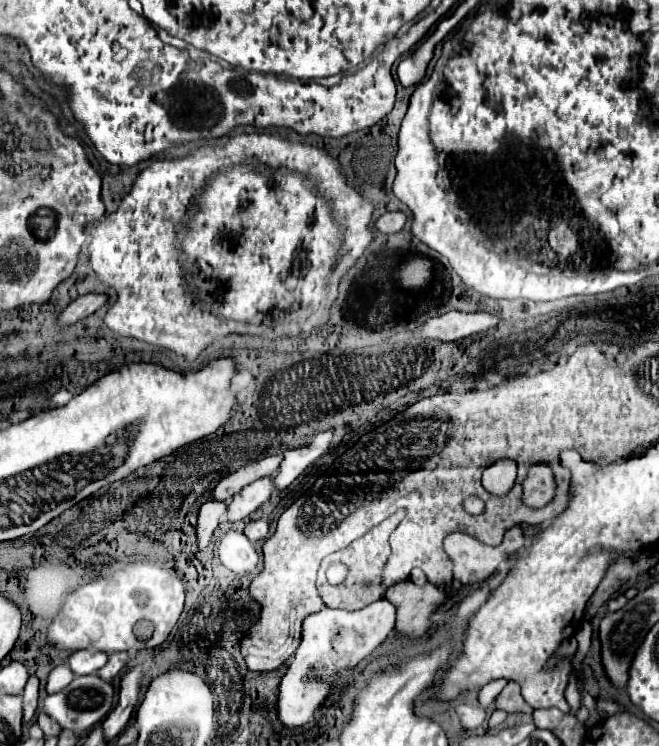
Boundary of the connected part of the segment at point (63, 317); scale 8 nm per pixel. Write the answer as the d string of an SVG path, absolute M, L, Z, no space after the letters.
M84 294L78 300L74 300L62 314L60 314L60 324L74 324L90 314L94 314L96 310L100 310L104 304L108 302L108 294Z

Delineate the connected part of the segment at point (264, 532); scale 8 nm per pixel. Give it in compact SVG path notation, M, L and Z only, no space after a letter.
M254 520L254 522L248 522L246 528L244 528L244 534L248 536L250 542L264 540L264 538L269 535L269 524L266 520Z

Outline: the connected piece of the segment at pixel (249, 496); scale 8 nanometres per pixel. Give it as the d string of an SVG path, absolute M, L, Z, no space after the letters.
M270 478L256 480L254 484L242 488L242 492L238 492L238 496L230 500L228 510L226 510L226 520L228 522L244 520L254 510L258 510L270 498L272 492L274 492L274 486L270 484Z

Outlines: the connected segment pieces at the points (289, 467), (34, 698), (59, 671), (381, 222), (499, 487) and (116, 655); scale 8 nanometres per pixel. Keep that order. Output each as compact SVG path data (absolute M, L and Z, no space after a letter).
M332 430L320 432L318 436L314 436L314 440L308 446L296 448L296 450L286 450L282 452L282 464L278 468L278 472L272 476L272 482L276 486L276 490L286 490L298 474L302 474L314 460L318 460L330 446L332 442Z
M30 676L24 688L24 722L30 722L38 706L38 678Z
M66 664L52 668L52 672L48 676L48 684L46 684L48 694L54 694L54 692L66 688L70 684L70 680L74 680L74 672L70 672L70 668Z
M386 212L378 218L378 222L374 224L374 228L382 234L394 234L394 232L400 232L402 226L406 222L406 216L402 212Z
M498 460L490 464L482 474L482 486L492 496L506 496L516 482L516 462L514 460Z
M112 652L108 664L106 664L104 668L98 670L100 678L104 678L104 680L112 680L112 678L126 666L126 662L128 662L128 652Z

